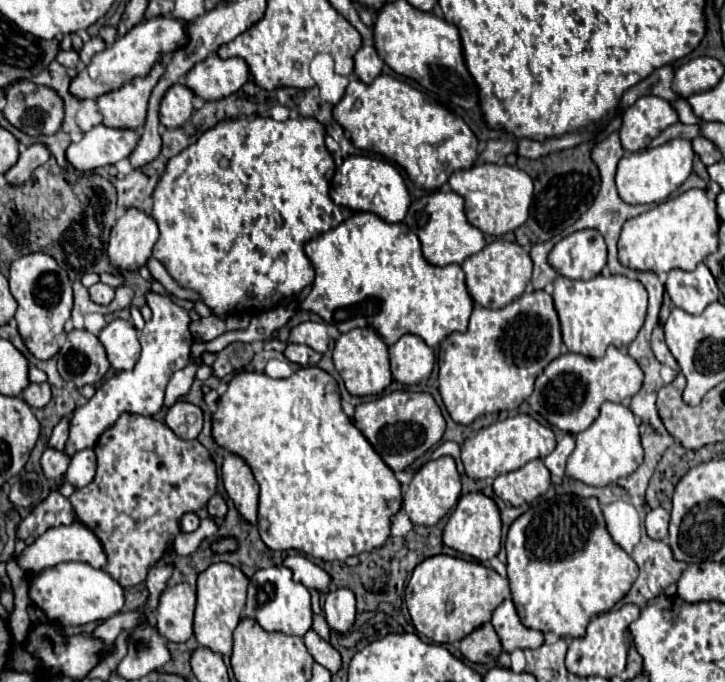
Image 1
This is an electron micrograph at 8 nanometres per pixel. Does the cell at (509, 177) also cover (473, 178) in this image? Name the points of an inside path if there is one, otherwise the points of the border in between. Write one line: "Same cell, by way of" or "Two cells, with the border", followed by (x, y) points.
Same cell, by way of (501, 175), (487, 178)

